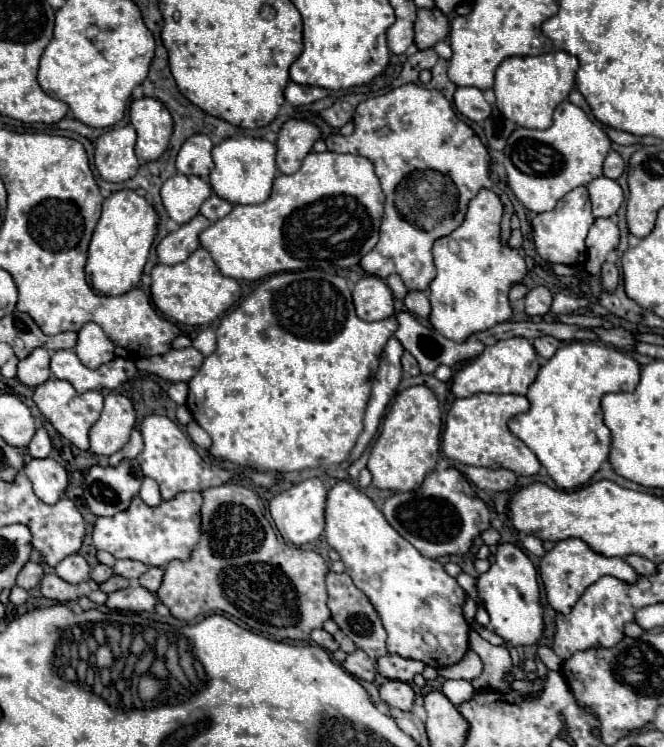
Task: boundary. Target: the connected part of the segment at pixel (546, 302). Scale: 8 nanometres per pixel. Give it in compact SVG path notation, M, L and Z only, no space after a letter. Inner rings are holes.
M535 287L525 297L525 313L531 317L547 315L551 311L551 303L553 303L553 295L549 293L549 289L547 287Z

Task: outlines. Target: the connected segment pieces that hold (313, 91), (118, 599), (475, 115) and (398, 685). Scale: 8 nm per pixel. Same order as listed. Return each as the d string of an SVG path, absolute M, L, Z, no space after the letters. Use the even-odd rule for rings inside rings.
M289 81L285 87L285 99L293 105L309 105L327 95L329 95L329 91L323 87L309 87L309 85L293 83L293 81Z
M127 587L121 591L115 591L107 599L109 609L119 609L119 611L155 611L157 605L157 595L151 591L145 591L145 587Z
M459 87L455 91L455 107L471 121L485 121L491 115L491 105L485 101L483 91L477 87Z
M387 679L387 681L379 687L379 693L381 693L381 699L383 699L385 703L389 703L391 707L397 707L397 709L403 709L403 711L409 711L409 709L413 707L415 693L413 693L413 689L409 687L409 683L405 683L405 681Z

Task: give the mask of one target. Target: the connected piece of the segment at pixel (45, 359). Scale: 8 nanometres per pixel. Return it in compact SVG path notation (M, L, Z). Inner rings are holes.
M43 347L33 349L25 359L17 363L17 379L27 387L37 387L49 377L49 351Z

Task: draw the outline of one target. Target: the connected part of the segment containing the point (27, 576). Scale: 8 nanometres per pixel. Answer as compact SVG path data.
M29 561L21 569L21 573L17 575L17 585L23 587L23 589L33 589L33 587L39 585L41 577L43 577L43 567L39 563L35 563L35 561Z

